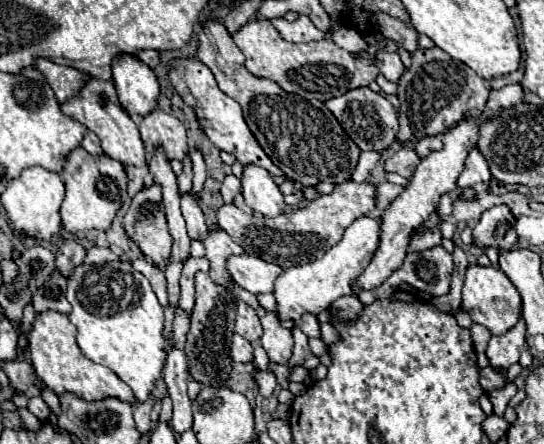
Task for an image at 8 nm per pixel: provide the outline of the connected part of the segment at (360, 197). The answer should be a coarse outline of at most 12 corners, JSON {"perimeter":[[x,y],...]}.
{"perimeter":[[345,181],[279,217],[223,205],[223,231],[283,269],[339,243],[375,207],[375,189]]}

